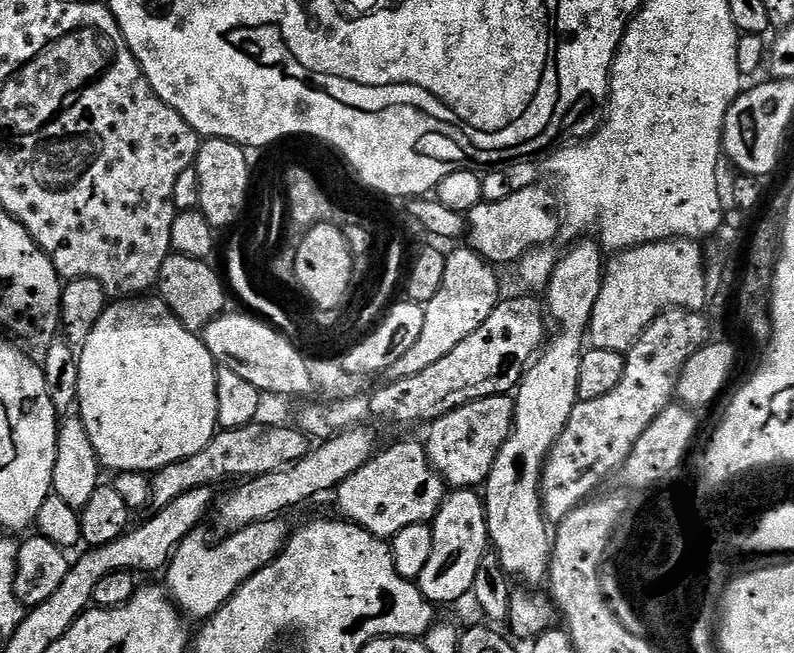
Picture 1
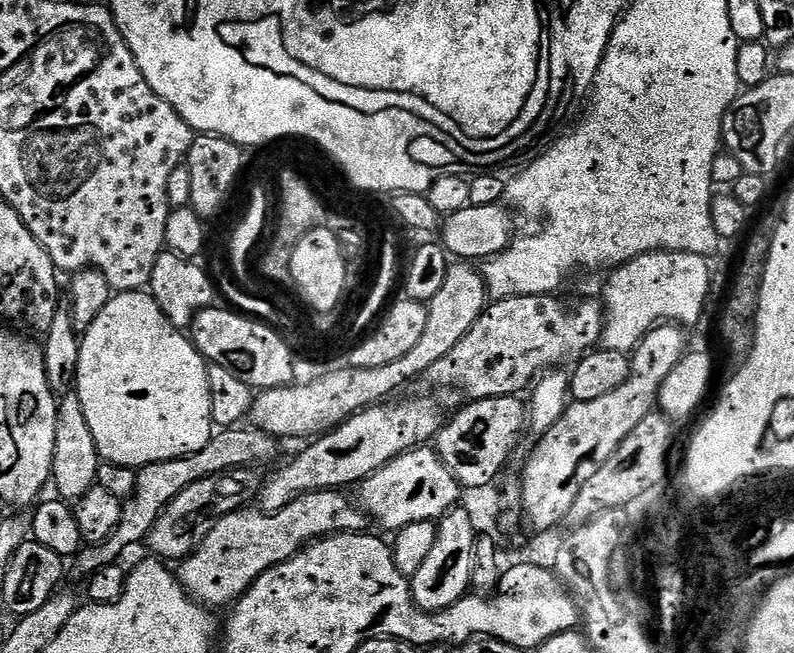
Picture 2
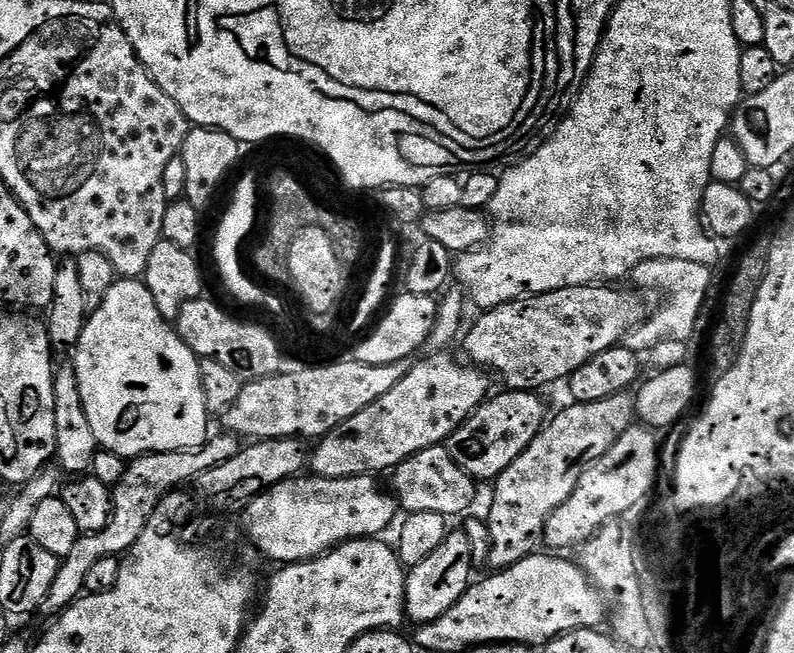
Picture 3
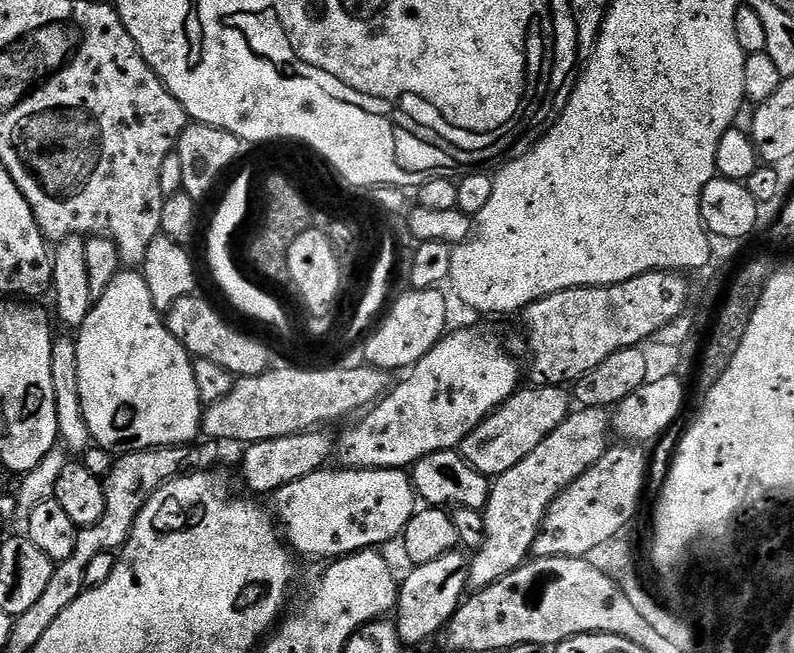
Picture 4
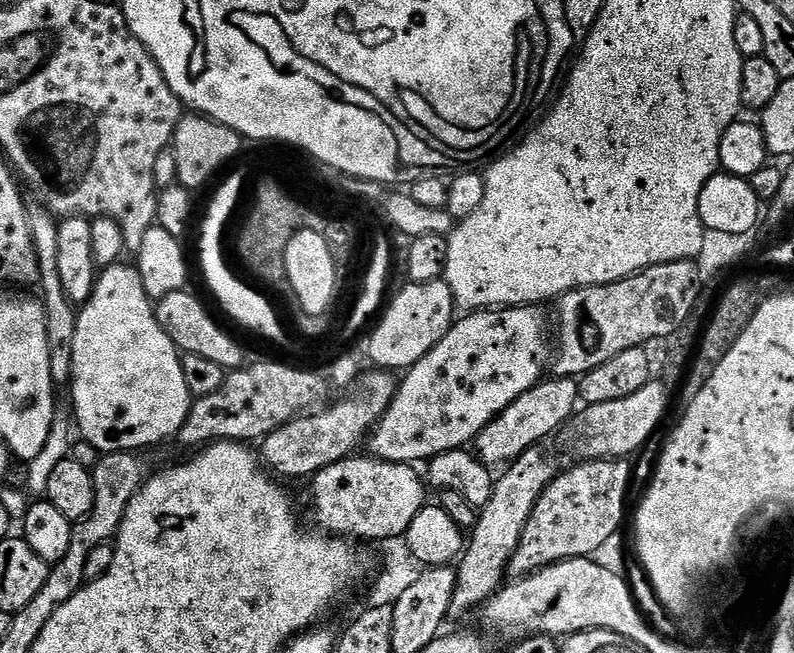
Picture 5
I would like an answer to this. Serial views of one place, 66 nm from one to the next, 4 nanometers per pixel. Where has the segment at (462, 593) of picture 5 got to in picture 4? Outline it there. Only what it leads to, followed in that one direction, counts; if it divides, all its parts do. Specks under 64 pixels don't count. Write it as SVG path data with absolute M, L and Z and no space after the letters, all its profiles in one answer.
M580 408L573 411L549 436L542 438L518 466L491 481L488 505L483 508L485 540L473 551L468 566L468 583L473 589L489 588L494 582L518 570L532 556L532 546L540 532L540 523L554 498L610 447L610 416L603 408Z

